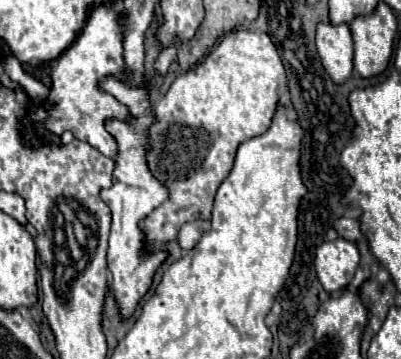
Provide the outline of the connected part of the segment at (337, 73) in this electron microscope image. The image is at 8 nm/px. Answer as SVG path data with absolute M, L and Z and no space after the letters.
M319 23L315 45L319 59L333 81L347 81L353 71L353 39L347 23Z

